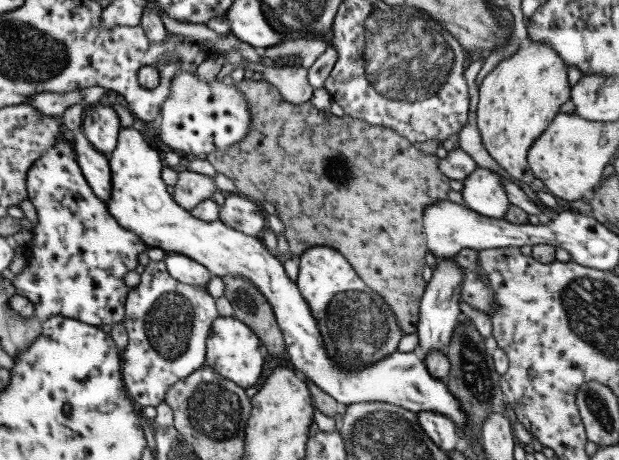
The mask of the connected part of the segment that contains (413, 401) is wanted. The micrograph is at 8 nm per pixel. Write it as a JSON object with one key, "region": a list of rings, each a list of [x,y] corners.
{"region":[[[121,127],[118,130],[115,147],[107,155],[111,178],[111,193],[105,205],[110,216],[122,228],[133,232],[148,247],[156,247],[163,252],[187,256],[202,265],[212,276],[239,276],[239,278],[249,280],[270,305],[285,347],[284,362],[299,376],[309,380],[322,392],[332,397],[340,407],[355,403],[378,402],[380,404],[395,405],[410,412],[437,412],[448,418],[453,426],[456,427],[460,438],[464,438],[465,426],[467,426],[465,412],[460,409],[458,400],[447,390],[444,381],[433,377],[427,372],[422,358],[416,351],[395,351],[382,360],[360,367],[360,369],[354,369],[354,371],[346,371],[342,365],[330,361],[328,355],[326,355],[324,340],[318,333],[316,321],[312,318],[310,309],[304,302],[295,282],[286,277],[279,259],[273,253],[270,253],[260,240],[253,236],[246,236],[226,226],[218,219],[210,222],[198,220],[190,214],[189,210],[180,208],[172,200],[171,195],[166,192],[166,185],[162,182],[160,171],[164,164],[160,156],[158,156],[158,152],[142,139],[140,132],[134,128]]]}

